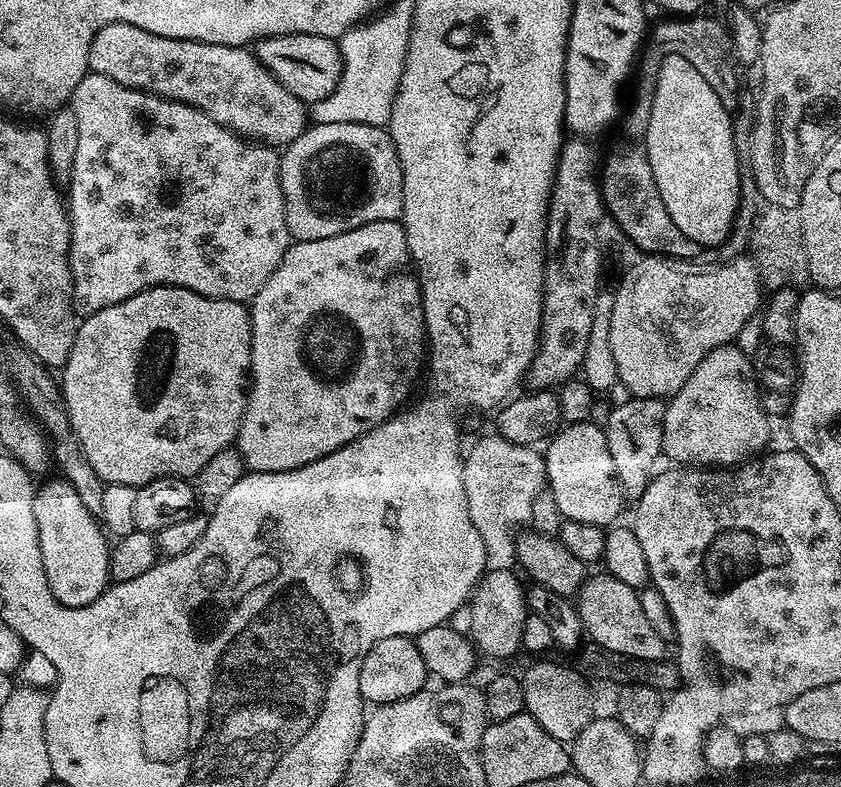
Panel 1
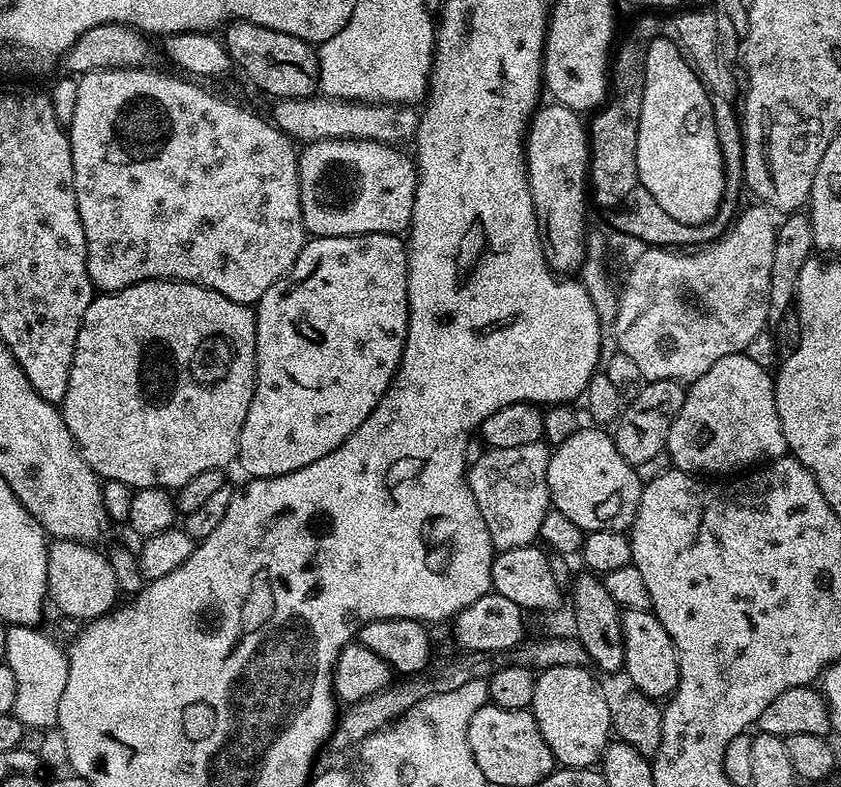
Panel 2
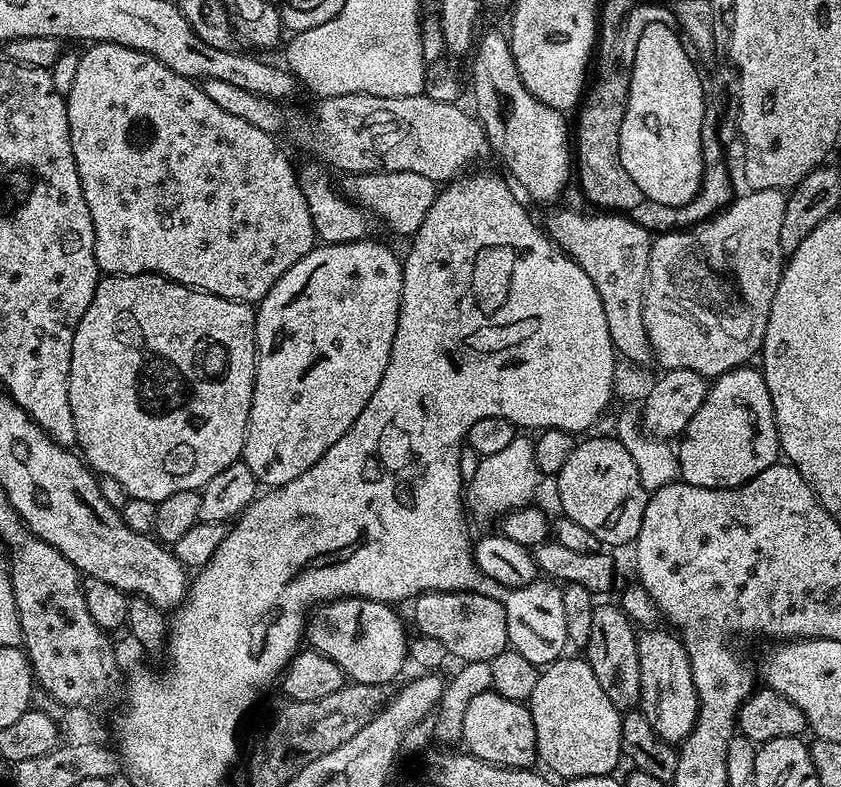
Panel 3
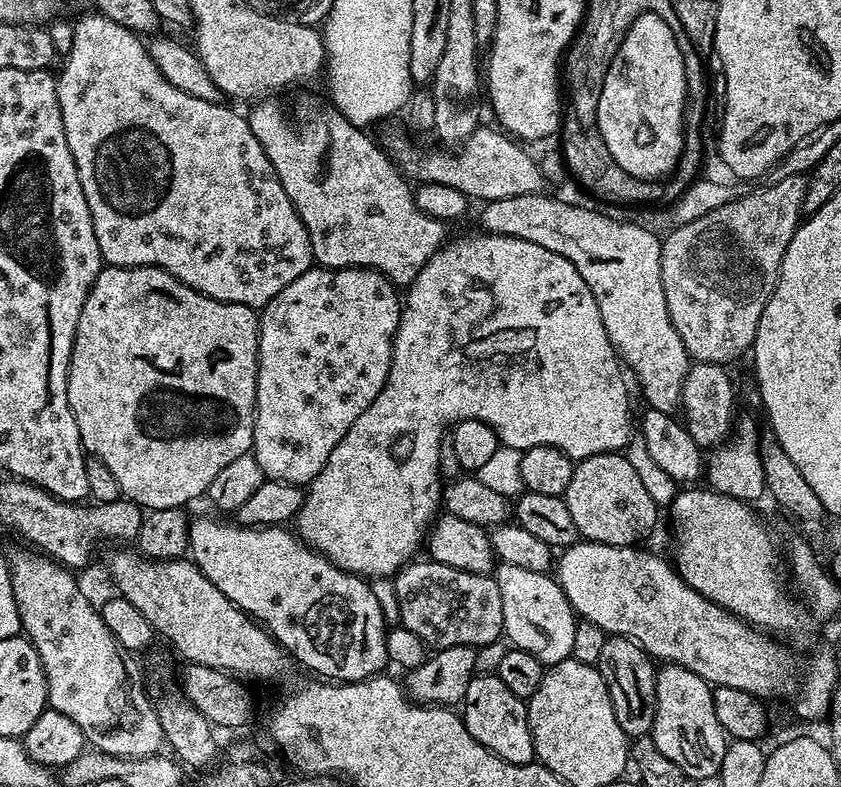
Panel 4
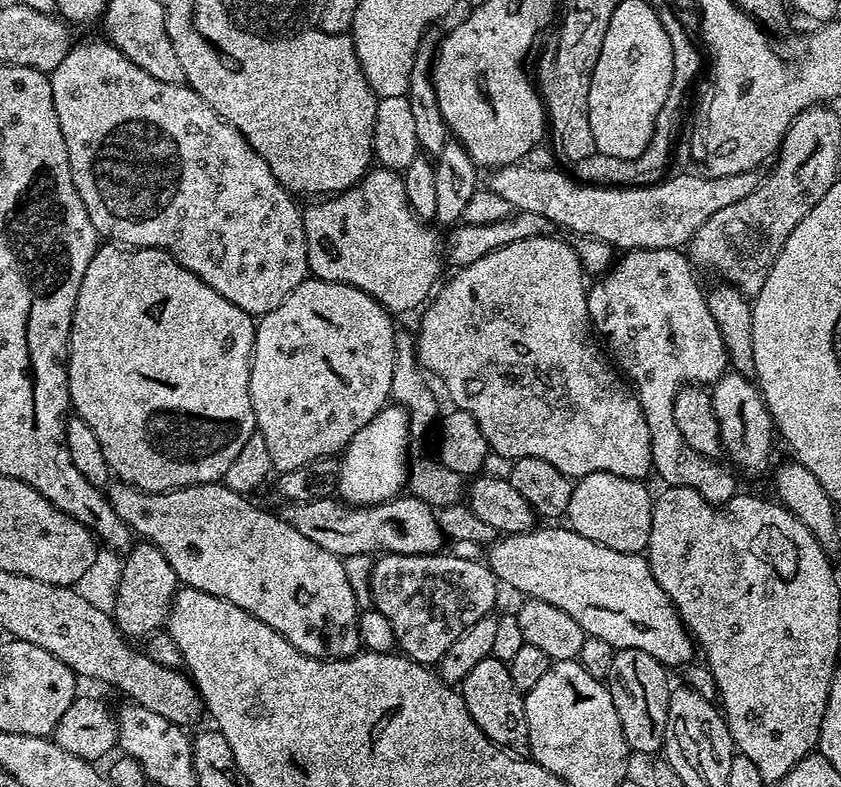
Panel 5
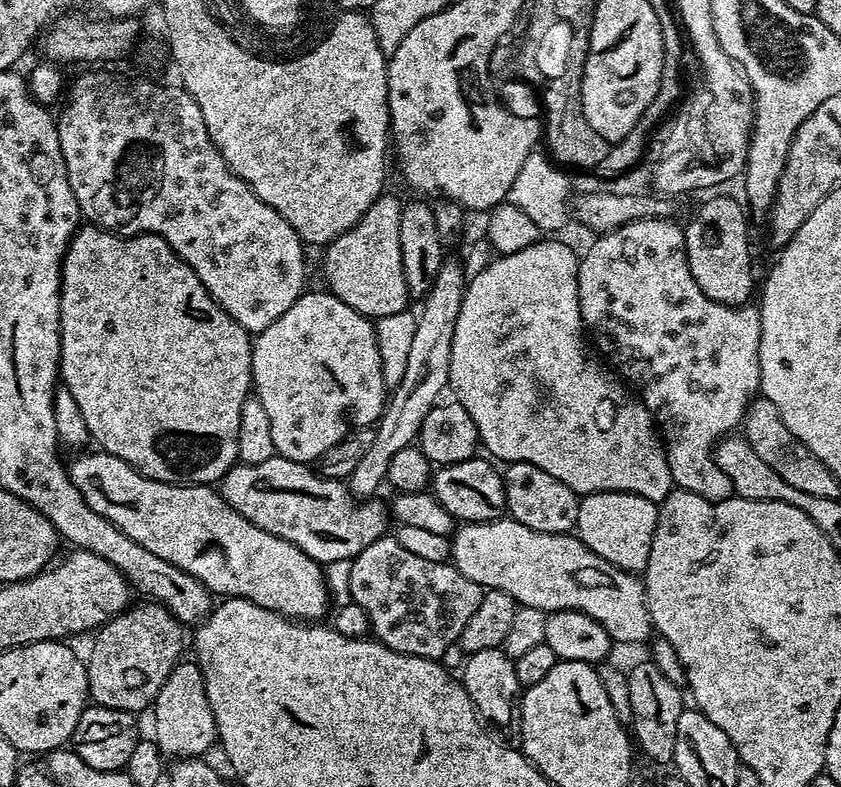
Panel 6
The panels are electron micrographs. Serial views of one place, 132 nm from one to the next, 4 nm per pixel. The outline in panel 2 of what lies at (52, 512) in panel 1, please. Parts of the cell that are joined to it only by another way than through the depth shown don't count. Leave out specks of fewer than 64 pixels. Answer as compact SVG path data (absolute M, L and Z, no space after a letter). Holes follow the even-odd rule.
M53 539L47 545L47 599L51 607L53 604L62 615L69 616L72 620L96 620L117 607L116 596L119 597L121 591L114 574L114 566L110 566L107 555L98 549L99 547L84 544L81 540Z

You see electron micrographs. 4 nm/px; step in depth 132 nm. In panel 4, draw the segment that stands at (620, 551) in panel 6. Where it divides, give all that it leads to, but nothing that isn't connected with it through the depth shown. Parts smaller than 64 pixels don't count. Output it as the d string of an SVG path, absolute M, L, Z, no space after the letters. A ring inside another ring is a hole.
M603 452L579 461L572 469L570 486L566 486L563 497L581 537L593 544L607 544L609 549L639 545L639 540L656 524L658 507L642 486L637 471L620 452Z

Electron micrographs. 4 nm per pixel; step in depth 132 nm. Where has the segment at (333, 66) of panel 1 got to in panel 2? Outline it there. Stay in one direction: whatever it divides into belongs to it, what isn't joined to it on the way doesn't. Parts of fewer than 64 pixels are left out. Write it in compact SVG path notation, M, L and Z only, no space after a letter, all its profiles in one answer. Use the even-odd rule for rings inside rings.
M233 20L223 29L222 43L228 56L237 69L244 71L244 76L256 88L261 88L266 95L276 100L303 100L313 95L320 87L320 58L317 49L305 40L294 38L285 32L270 30L266 26L252 24L248 20Z

